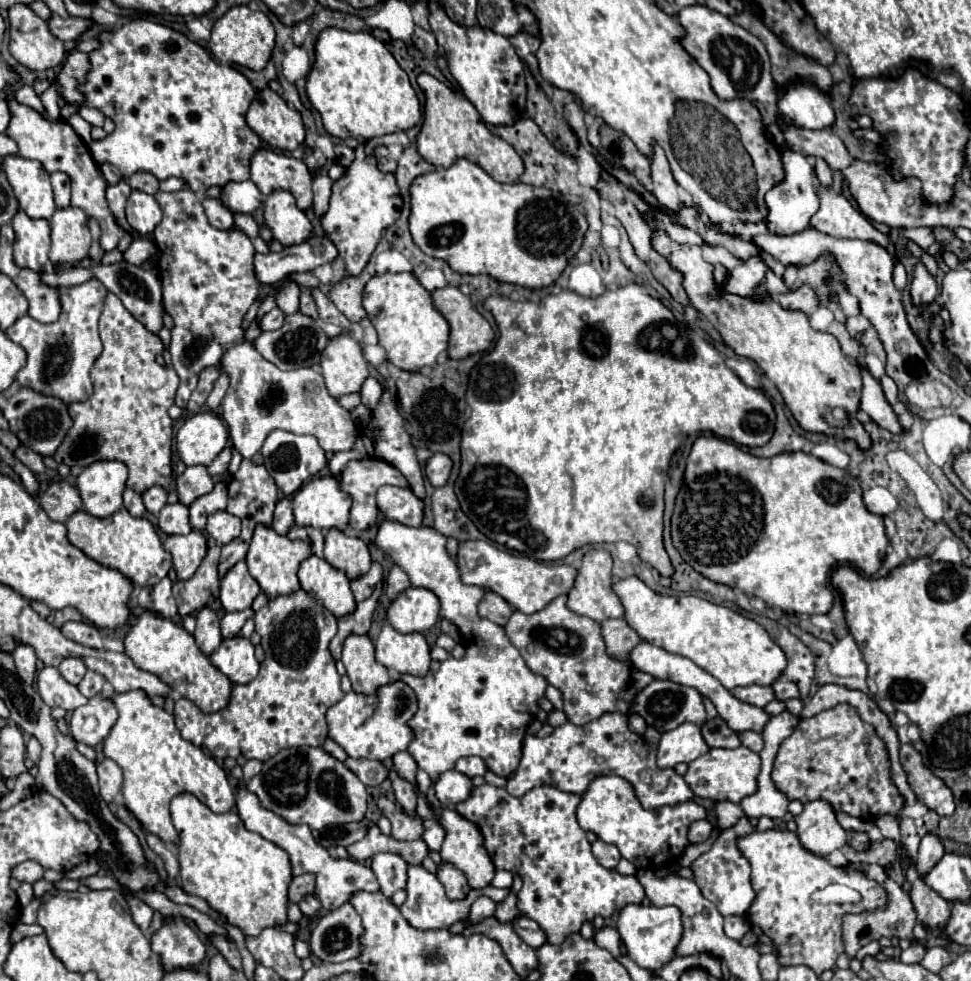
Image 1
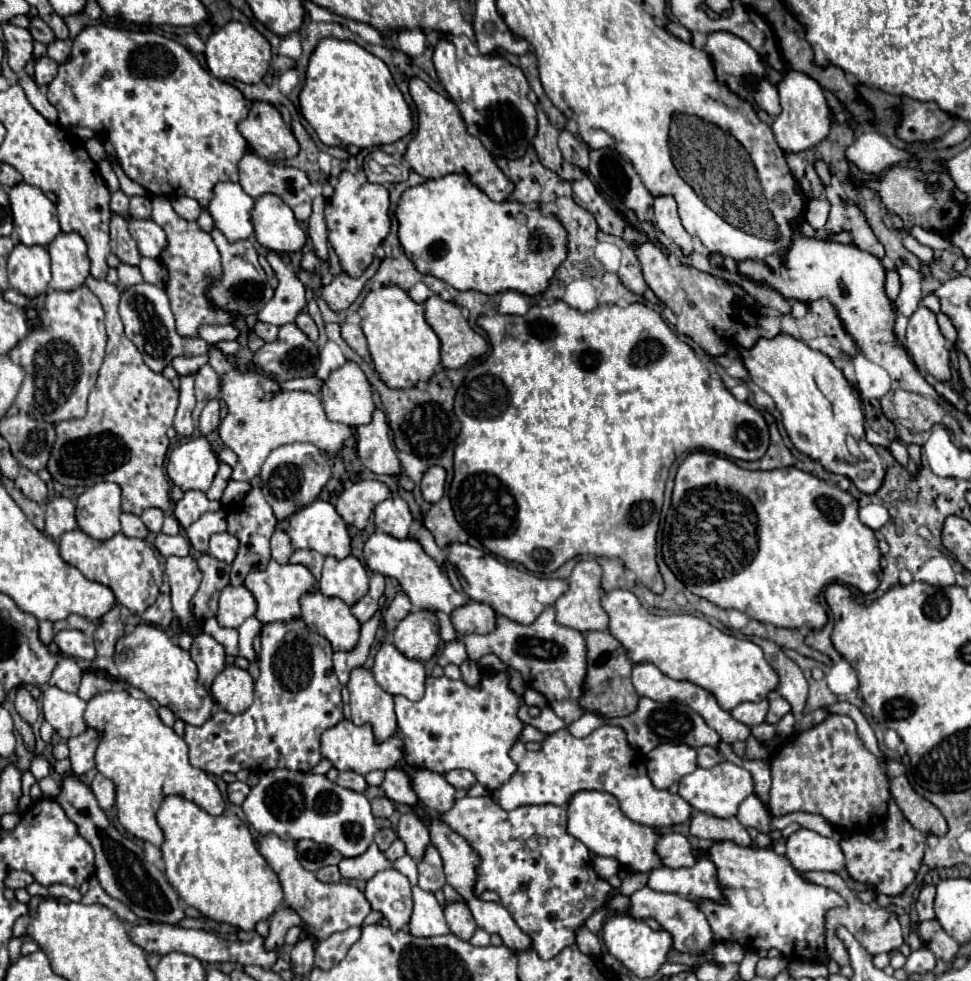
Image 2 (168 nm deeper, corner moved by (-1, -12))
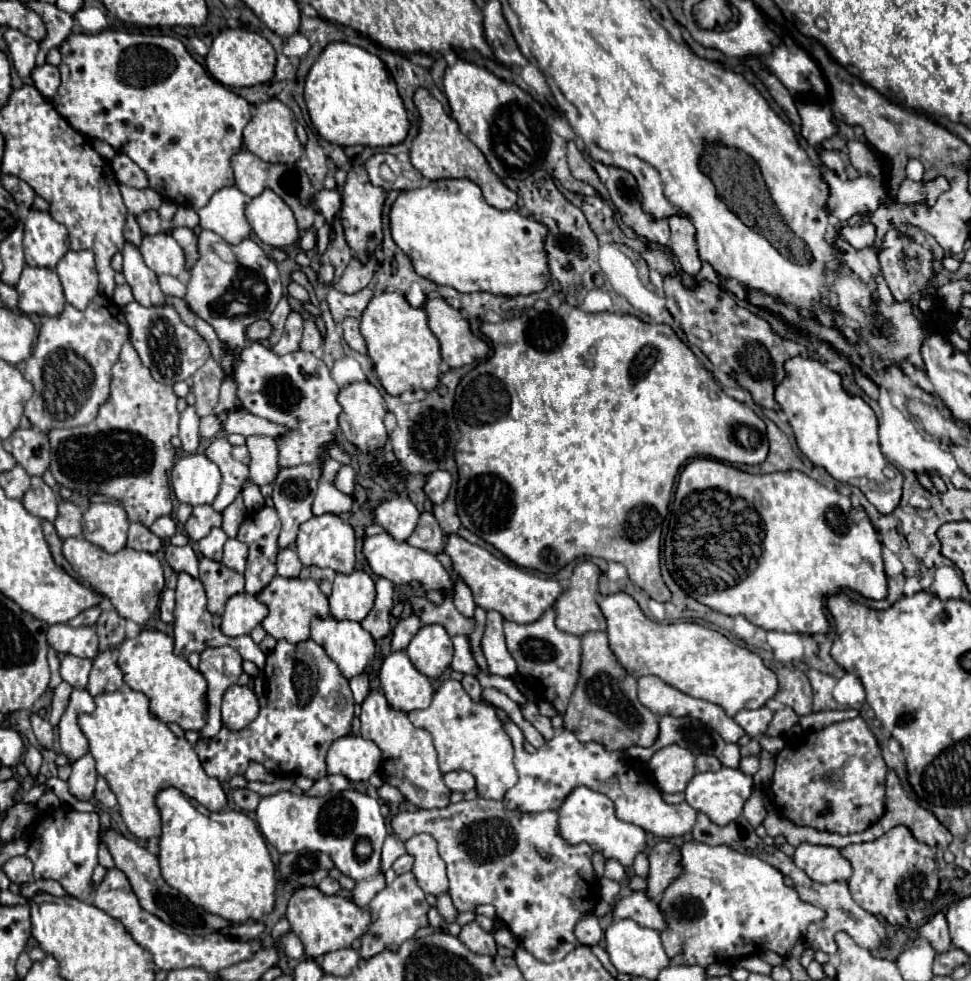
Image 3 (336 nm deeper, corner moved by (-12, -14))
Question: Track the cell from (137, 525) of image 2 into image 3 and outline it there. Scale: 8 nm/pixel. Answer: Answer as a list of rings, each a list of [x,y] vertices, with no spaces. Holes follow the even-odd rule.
[[[132,522],[130,532],[128,532],[128,548],[138,550],[138,552],[156,554],[162,548],[162,542],[146,526],[142,526],[138,522]]]

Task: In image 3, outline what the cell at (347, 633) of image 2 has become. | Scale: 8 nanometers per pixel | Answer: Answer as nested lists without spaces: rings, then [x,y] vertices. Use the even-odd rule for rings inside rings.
[[[312,620],[310,638],[320,644],[344,678],[360,676],[374,658],[374,638],[350,620]]]

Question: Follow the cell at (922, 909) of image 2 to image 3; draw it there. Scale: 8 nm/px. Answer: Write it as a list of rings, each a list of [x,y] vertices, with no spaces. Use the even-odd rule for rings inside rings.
[[[938,912],[930,922],[926,922],[920,930],[918,930],[920,938],[926,938],[930,942],[930,946],[942,954],[948,952],[952,948],[950,944],[950,934],[948,934],[948,924],[946,924],[946,916],[942,912]]]

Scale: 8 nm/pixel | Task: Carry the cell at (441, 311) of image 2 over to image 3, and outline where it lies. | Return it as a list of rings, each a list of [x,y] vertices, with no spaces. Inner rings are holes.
[[[444,298],[426,300],[424,312],[428,316],[428,326],[440,342],[442,360],[450,368],[460,368],[466,364],[476,364],[488,356],[488,344],[470,332],[466,318],[460,310],[446,304]]]

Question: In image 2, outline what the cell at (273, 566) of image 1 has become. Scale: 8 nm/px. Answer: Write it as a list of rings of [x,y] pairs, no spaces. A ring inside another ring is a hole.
[[[269,560],[263,570],[255,566],[247,574],[245,586],[247,586],[247,590],[251,590],[251,594],[257,600],[255,616],[263,624],[269,624],[269,622],[277,622],[277,620],[285,622],[287,618],[297,618],[301,614],[299,598],[301,598],[303,592],[307,592],[307,590],[311,590],[315,586],[315,578],[309,572],[309,568],[303,566],[303,564],[279,564],[275,560]]]

